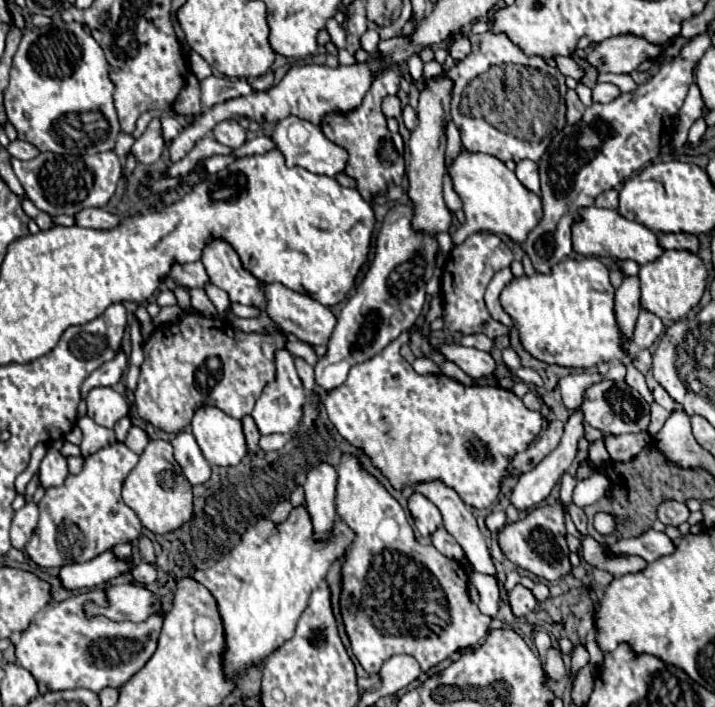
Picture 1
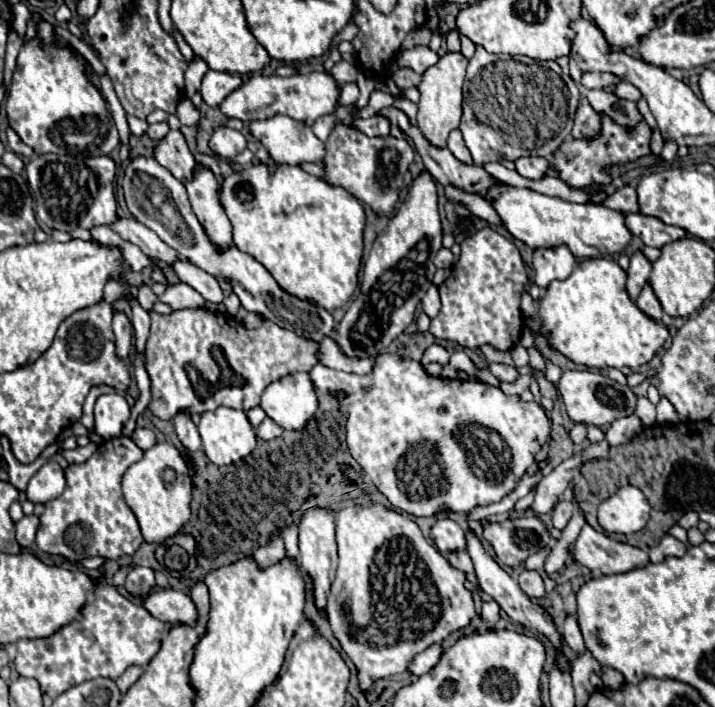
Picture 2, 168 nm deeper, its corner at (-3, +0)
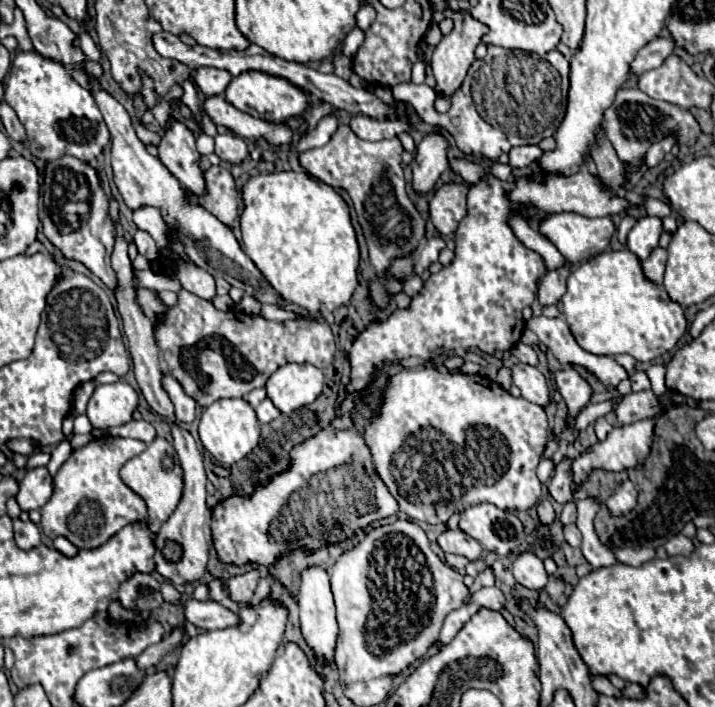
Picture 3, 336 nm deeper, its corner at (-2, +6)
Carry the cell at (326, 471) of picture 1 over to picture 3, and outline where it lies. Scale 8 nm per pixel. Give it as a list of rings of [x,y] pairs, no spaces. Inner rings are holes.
[[[308,566],[302,570],[298,604],[300,604],[300,626],[308,646],[316,652],[320,660],[330,660],[334,656],[338,624],[334,618],[334,598],[330,590],[330,576],[322,566]]]

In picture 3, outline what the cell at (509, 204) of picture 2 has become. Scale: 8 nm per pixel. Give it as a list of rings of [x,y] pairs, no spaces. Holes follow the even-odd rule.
[[[560,212],[560,214],[546,214],[544,218],[540,218],[538,232],[546,236],[566,260],[570,260],[572,264],[580,264],[590,256],[596,256],[598,252],[604,252],[608,248],[610,238],[616,232],[616,226],[612,218],[586,218],[576,212]]]

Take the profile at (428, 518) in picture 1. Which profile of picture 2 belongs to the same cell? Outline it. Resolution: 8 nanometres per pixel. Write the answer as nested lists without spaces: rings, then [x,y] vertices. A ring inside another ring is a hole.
[[[439,518],[431,528],[431,540],[441,554],[449,554],[451,550],[467,550],[465,532],[449,518]]]

